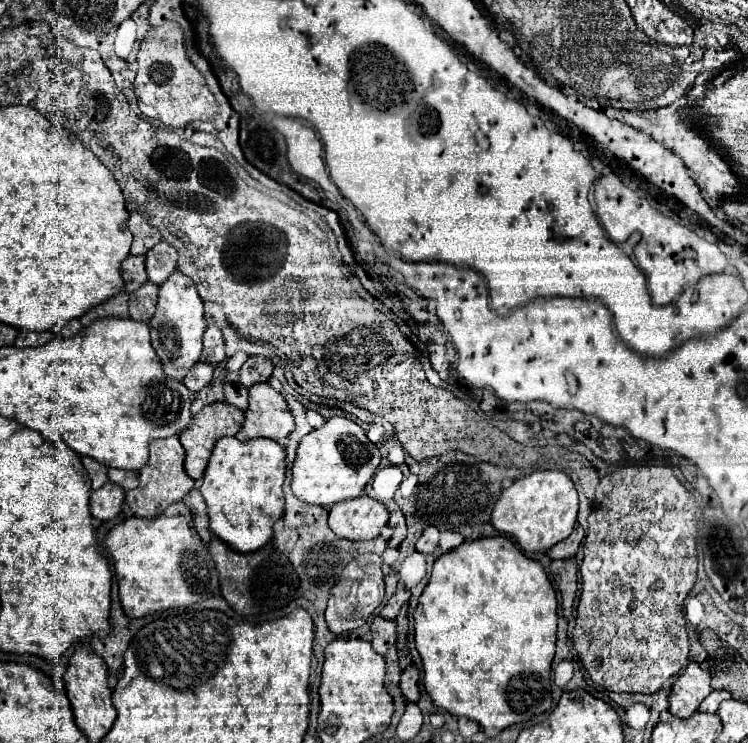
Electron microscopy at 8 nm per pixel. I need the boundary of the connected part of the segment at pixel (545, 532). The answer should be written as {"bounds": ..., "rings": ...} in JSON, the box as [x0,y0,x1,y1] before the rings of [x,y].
{"bounds":[492,470,578,552],"rings":[[[538,470],[518,478],[506,488],[492,512],[492,526],[498,532],[510,534],[518,540],[524,552],[548,552],[558,542],[566,540],[578,518],[578,492],[572,480],[560,470]]]}

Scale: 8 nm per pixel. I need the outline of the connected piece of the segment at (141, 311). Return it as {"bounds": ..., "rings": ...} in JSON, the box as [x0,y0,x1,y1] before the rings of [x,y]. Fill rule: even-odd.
{"bounds":[128,282,158,322],"rings":[[[146,282],[146,284],[142,284],[142,288],[134,290],[128,300],[130,318],[148,322],[156,308],[156,294],[158,294],[158,286],[152,282]]]}

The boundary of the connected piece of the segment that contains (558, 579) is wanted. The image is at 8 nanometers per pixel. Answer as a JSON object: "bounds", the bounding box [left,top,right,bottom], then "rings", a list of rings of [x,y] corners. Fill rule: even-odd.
{"bounds":[550,558,578,620],"rings":[[[574,558],[568,560],[558,560],[550,564],[550,572],[552,578],[556,582],[556,586],[562,590],[562,610],[566,620],[572,620],[572,604],[576,598],[576,590],[578,590],[578,566]]]}

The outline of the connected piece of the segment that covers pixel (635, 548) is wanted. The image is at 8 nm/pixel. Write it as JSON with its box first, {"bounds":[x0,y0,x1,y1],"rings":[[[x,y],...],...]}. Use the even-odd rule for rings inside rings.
{"bounds":[572,466,700,694],"rings":[[[622,466],[622,468],[618,468],[616,472],[606,474],[606,476],[600,480],[600,484],[598,484],[598,488],[596,488],[596,500],[594,500],[594,504],[592,504],[592,514],[590,514],[590,518],[588,518],[588,536],[586,536],[586,542],[584,542],[584,560],[582,560],[582,566],[580,566],[580,574],[582,574],[582,594],[580,594],[580,602],[578,602],[578,610],[576,610],[578,616],[576,616],[574,636],[572,636],[574,648],[576,648],[578,656],[580,656],[580,660],[584,662],[586,670],[590,672],[590,676],[592,676],[592,680],[594,680],[596,684],[600,684],[600,686],[604,686],[604,688],[608,688],[608,690],[612,690],[612,692],[642,692],[642,694],[652,694],[652,692],[660,690],[662,684],[664,684],[670,676],[676,676],[676,674],[688,664],[688,634],[686,634],[686,628],[684,628],[686,620],[684,620],[684,612],[682,612],[682,610],[684,610],[684,598],[688,596],[688,592],[692,590],[692,586],[694,586],[694,582],[696,582],[696,568],[698,568],[698,552],[696,552],[698,518],[700,518],[700,516],[698,516],[698,508],[696,508],[696,498],[678,482],[678,478],[674,476],[672,468],[668,468],[668,466]]]}

